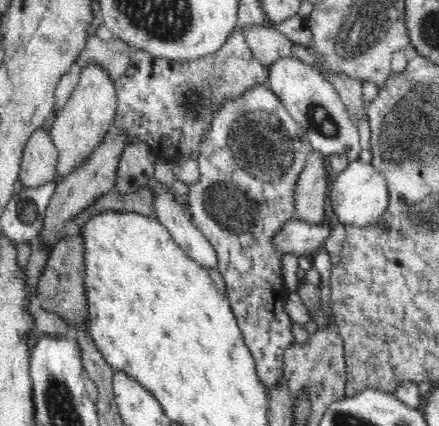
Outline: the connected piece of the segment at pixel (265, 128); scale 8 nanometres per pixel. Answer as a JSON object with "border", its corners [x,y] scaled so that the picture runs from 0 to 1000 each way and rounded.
{"border":[[[606,202],[583,204],[574,214],[565,214],[556,228],[542,228],[533,237],[524,237],[497,270],[492,270],[492,284],[483,293],[483,308],[469,317],[469,326],[460,326],[456,343],[456,369],[451,369],[451,383],[456,392],[456,430],[437,434],[431,448],[433,462],[433,488],[437,488],[437,502],[446,512],[446,531],[460,540],[460,547],[487,577],[492,577],[492,592],[497,592],[497,606],[501,606],[501,622],[497,622],[497,636],[506,643],[510,660],[515,662],[515,676],[519,676],[519,692],[515,697],[524,704],[542,746],[542,758],[547,770],[551,770],[551,782],[556,793],[560,793],[560,805],[579,833],[583,854],[590,857],[590,880],[599,885],[599,894],[608,904],[620,904],[633,885],[642,885],[645,878],[645,833],[647,824],[654,819],[656,810],[665,805],[670,796],[663,768],[665,761],[651,735],[645,730],[645,716],[651,709],[651,695],[656,685],[647,669],[642,667],[642,629],[638,629],[638,608],[642,599],[629,594],[613,580],[608,561],[617,554],[617,547],[638,533],[654,514],[665,512],[665,432],[667,425],[679,413],[679,406],[692,397],[699,373],[708,359],[708,340],[702,326],[702,319],[692,312],[692,305],[674,289],[661,272],[658,265],[649,258],[649,251],[638,242],[638,235],[615,214]]]}

